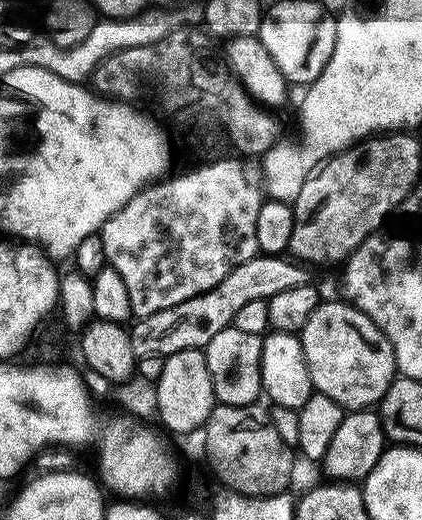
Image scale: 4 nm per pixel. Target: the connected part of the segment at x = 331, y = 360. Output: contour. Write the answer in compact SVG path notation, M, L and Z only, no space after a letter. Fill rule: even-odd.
M336 298L321 302L301 333L312 389L333 398L344 410L370 409L389 390L397 375L389 338L360 308Z

